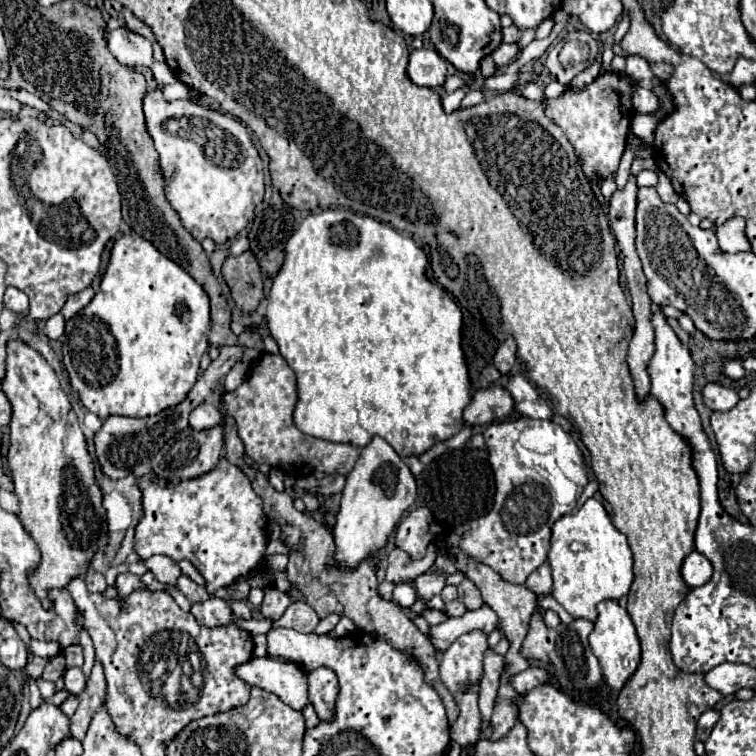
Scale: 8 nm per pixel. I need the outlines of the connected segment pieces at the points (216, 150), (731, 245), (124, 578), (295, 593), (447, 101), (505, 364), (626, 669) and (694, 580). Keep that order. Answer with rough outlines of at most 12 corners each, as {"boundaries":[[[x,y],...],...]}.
{"boundaries":[[[144,97],[166,197],[194,239],[234,239],[264,199],[238,119]],[[732,217],[716,235],[728,253],[748,251],[744,219]],[[120,573],[116,577],[118,599],[144,589],[140,575]],[[274,585],[264,589],[260,613],[266,619],[278,621],[286,607],[304,599],[296,585],[290,593]],[[464,89],[444,95],[442,105],[446,113],[460,107],[464,99]],[[508,337],[494,355],[500,375],[516,365],[516,343]],[[602,601],[590,633],[610,689],[640,665],[640,639],[618,601]],[[692,551],[682,563],[688,587],[700,587],[712,577],[710,561]]]}

